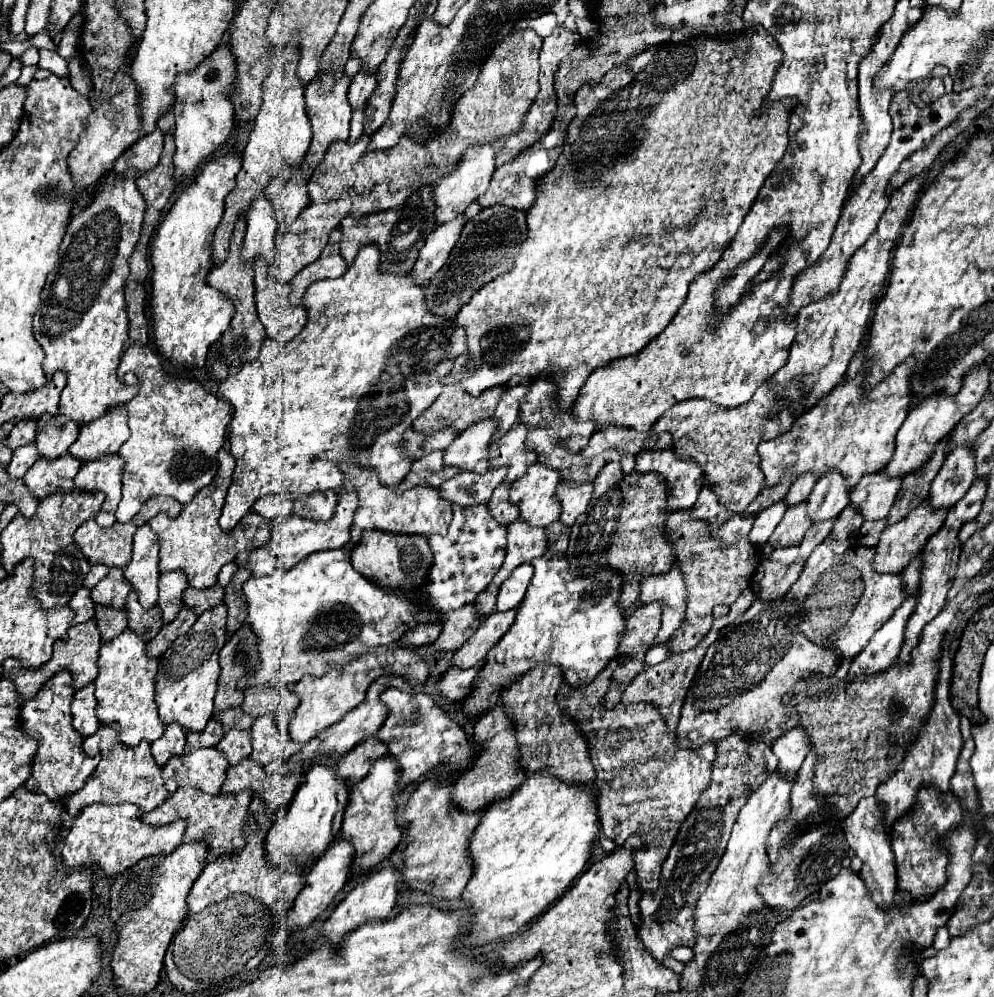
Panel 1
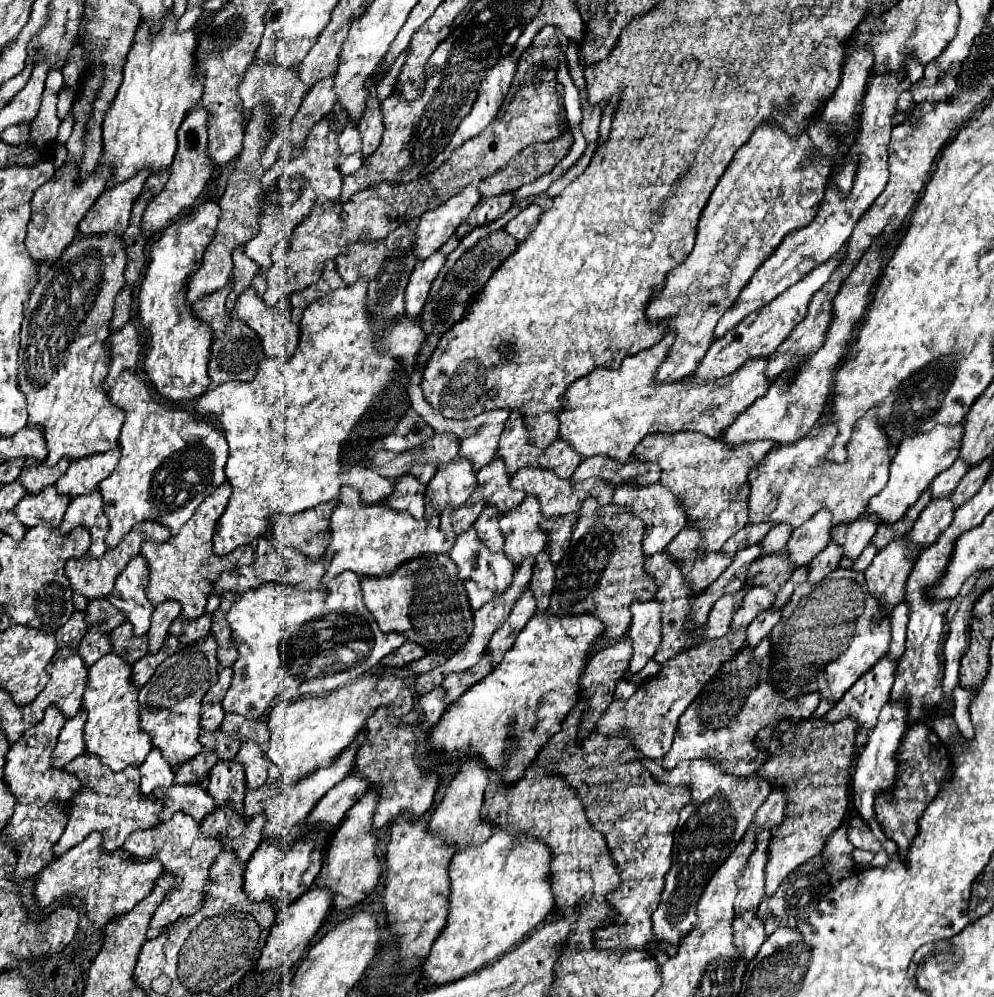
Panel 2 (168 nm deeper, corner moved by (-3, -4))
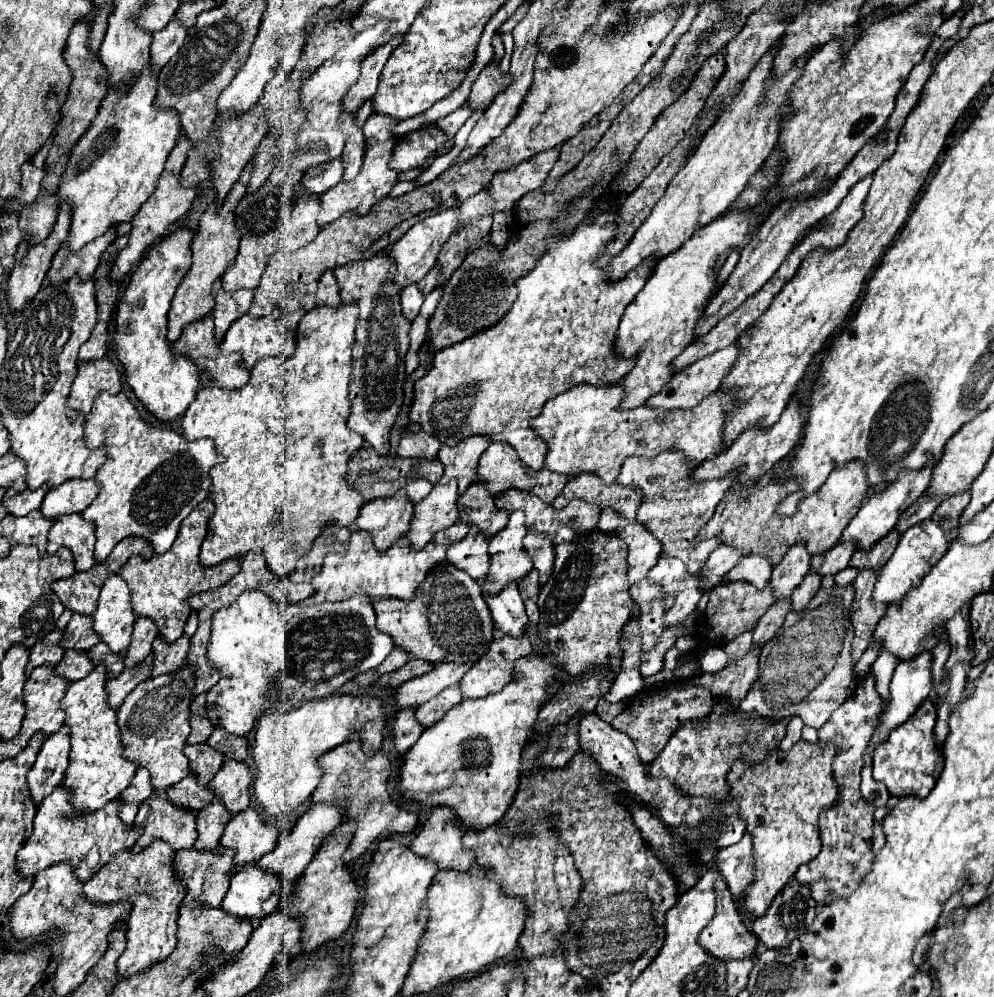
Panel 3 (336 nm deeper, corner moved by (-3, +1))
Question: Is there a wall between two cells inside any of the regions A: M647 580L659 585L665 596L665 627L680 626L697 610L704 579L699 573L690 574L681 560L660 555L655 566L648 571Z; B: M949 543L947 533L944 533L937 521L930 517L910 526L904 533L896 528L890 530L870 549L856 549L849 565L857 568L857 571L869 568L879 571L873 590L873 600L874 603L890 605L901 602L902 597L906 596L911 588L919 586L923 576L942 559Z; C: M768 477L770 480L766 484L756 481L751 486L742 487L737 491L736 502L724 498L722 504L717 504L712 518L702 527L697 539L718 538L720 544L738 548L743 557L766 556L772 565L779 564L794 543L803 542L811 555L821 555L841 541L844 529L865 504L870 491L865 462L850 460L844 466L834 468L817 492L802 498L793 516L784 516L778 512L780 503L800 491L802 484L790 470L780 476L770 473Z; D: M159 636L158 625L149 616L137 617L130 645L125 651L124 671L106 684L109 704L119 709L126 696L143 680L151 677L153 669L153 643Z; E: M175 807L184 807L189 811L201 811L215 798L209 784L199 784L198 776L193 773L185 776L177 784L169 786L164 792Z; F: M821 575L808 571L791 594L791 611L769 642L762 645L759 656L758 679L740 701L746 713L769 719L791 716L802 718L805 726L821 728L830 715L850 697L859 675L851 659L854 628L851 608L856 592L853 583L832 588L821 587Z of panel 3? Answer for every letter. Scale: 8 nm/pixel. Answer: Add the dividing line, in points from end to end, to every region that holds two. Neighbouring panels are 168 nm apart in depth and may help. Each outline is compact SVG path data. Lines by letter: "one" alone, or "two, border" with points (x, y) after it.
A: one
B: two, border (901, 533), (893, 553), (878, 570)
C: one
D: two, border (152, 654), (136, 665), (125, 667)
E: one
F: two, border (820, 586), (801, 610), (791, 610)

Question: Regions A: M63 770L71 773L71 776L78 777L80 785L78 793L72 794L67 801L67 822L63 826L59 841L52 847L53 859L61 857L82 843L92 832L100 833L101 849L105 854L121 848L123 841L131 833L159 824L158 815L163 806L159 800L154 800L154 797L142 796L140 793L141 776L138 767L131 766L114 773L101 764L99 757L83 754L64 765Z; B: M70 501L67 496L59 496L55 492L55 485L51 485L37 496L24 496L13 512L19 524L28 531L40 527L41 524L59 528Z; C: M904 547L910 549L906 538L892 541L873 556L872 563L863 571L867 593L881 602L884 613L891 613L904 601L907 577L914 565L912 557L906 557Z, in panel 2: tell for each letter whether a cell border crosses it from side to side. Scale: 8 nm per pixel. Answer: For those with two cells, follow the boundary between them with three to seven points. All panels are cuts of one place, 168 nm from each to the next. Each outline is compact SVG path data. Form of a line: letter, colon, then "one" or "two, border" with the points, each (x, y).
A: one
B: one
C: one

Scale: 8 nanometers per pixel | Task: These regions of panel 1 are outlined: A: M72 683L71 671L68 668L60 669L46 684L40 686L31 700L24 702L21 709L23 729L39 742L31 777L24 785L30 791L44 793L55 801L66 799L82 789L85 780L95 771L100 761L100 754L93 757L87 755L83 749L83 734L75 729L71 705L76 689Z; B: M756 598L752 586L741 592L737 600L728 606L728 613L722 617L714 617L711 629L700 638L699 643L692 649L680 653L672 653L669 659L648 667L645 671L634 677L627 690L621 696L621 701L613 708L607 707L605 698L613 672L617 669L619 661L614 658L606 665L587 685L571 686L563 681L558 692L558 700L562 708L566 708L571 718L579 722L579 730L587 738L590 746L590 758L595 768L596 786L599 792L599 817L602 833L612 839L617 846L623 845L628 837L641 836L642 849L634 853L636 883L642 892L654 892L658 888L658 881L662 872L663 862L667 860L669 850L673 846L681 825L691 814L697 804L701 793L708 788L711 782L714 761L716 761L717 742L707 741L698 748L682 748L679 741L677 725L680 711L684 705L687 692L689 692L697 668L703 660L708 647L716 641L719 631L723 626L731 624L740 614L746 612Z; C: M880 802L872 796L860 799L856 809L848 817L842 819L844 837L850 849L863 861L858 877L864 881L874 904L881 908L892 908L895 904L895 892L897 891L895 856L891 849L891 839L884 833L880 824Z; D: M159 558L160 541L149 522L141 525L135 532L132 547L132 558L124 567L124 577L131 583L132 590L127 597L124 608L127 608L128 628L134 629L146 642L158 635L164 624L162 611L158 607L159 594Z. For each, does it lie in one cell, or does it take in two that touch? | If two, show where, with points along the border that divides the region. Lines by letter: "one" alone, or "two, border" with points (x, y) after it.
A: one
B: two, border (619, 702), (627, 704), (650, 701), (658, 709), (666, 724), (675, 730)
C: one
D: two, border (132, 590), (136, 592), (138, 601), (145, 608), (156, 604)

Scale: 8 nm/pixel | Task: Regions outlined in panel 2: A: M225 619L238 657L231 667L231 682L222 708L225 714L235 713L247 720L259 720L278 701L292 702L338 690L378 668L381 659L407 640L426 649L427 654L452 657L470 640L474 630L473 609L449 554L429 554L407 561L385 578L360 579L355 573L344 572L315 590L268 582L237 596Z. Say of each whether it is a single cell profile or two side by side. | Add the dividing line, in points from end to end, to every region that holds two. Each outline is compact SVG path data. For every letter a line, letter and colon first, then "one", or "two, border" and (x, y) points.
A: two, border (360, 579), (363, 605), (375, 620), (375, 623), (384, 632), (400, 632), (406, 640)

